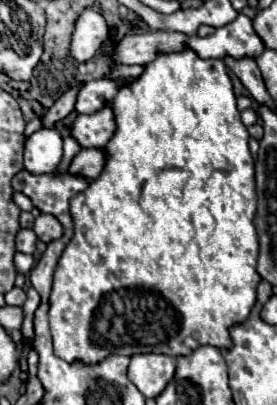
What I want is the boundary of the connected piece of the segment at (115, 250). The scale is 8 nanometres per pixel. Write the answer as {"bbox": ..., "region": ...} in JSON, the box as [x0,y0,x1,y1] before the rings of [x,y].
{"bbox":[49,47,261,365],"region":[[[191,47],[175,53],[157,53],[157,59],[145,65],[145,71],[129,85],[117,89],[111,99],[117,129],[109,143],[103,147],[105,167],[101,175],[89,183],[89,187],[71,199],[71,217],[75,225],[73,239],[63,249],[55,273],[53,289],[49,295],[49,325],[53,337],[53,353],[69,363],[81,361],[95,365],[109,355],[137,355],[137,353],[165,353],[171,357],[189,355],[199,345],[213,345],[227,349],[231,345],[229,327],[243,323],[255,303],[257,283],[261,277],[255,271],[257,265],[257,233],[253,225],[257,197],[255,197],[255,167],[249,153],[249,133],[239,119],[233,83],[227,67],[221,59],[201,59]]]}

